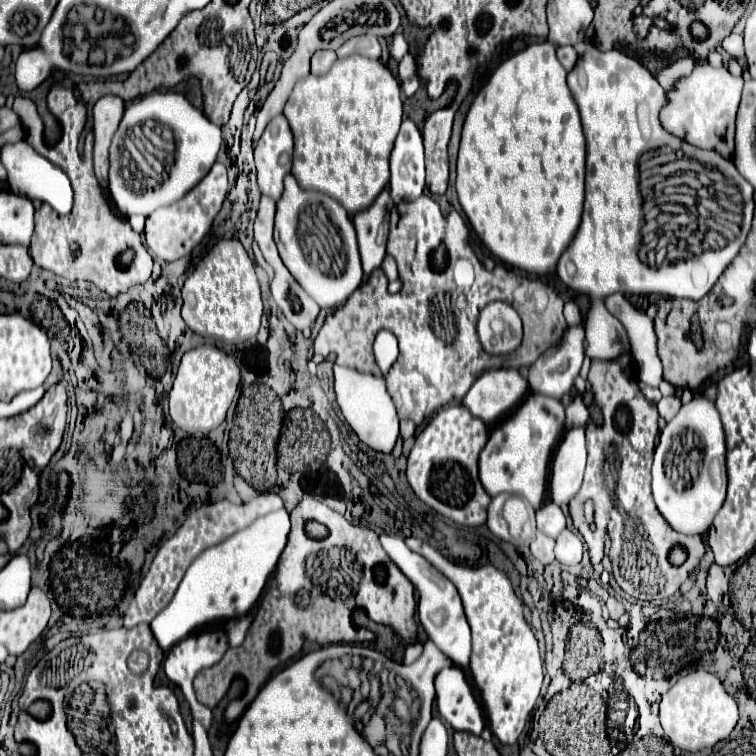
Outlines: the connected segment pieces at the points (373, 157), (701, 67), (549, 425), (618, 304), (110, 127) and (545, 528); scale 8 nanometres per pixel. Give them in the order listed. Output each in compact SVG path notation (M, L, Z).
M349 56L337 60L327 74L309 74L295 84L285 104L285 116L293 130L293 176L297 178L299 186L327 192L347 208L349 216L369 208L389 182L389 154L403 116L401 86L391 70L383 62L365 56Z
M697 62L691 76L687 80L679 80L675 92L669 92L669 104L661 112L663 126L675 136L683 136L689 144L699 148L715 148L723 152L723 156L733 156L735 146L735 114L741 100L743 78L735 78L729 74L725 66L713 68L707 62Z
M531 392L523 404L491 432L485 448L479 454L479 480L485 492L491 498L501 492L517 494L527 498L533 508L539 508L547 488L549 460L563 430L563 422L565 408L559 400Z
M611 294L605 298L607 310L617 316L629 334L631 352L639 366L639 378L649 386L659 386L663 380L661 360L657 356L657 338L653 330L653 320L647 314L637 312L623 294Z
M105 94L93 106L93 130L95 130L95 176L101 188L108 189L109 146L119 128L125 112L125 102L119 96Z
M547 502L537 510L537 528L547 536L557 538L565 530L565 514L559 506Z

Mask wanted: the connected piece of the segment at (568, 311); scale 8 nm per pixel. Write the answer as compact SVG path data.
M575 302L565 304L565 320L567 320L569 326L579 326L581 324L581 312L579 312Z

